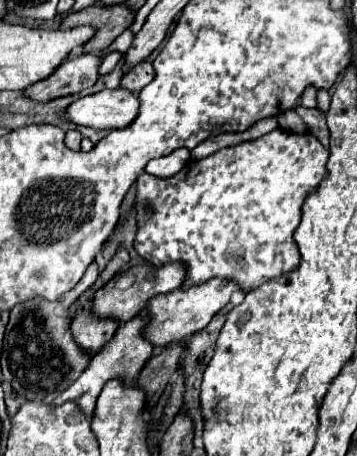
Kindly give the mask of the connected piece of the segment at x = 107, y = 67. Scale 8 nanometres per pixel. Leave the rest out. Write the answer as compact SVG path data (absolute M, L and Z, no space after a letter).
M109 53L109 55L105 55L105 59L103 59L101 67L99 67L99 75L109 75L109 73L115 69L115 65L119 63L119 59L121 59L119 53Z

